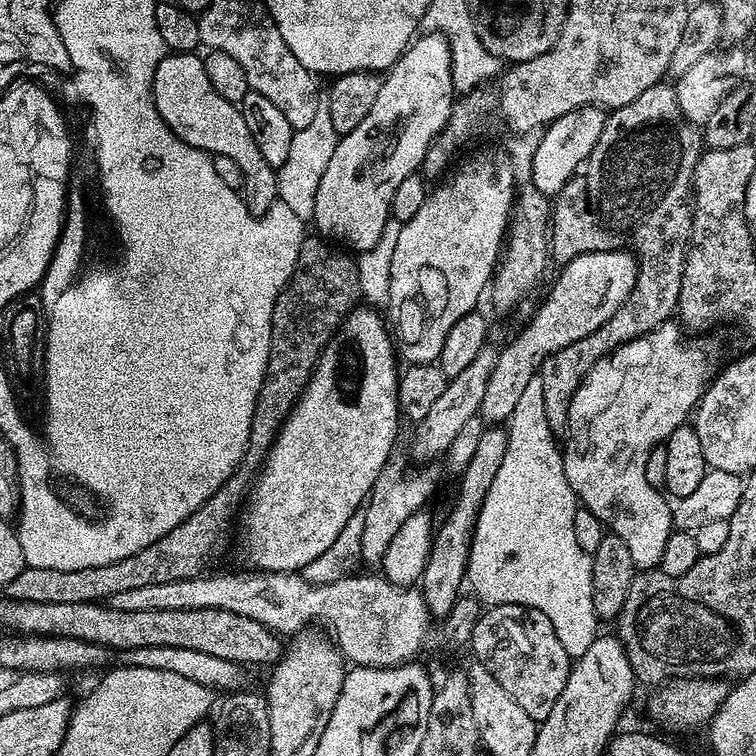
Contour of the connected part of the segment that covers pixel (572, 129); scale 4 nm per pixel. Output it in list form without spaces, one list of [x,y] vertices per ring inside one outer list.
[[[593,106],[582,108],[579,112],[567,112],[543,129],[544,137],[539,137],[533,158],[533,180],[538,190],[552,198],[564,189],[566,182],[580,171],[584,161],[594,150],[604,129],[605,119],[605,109]]]

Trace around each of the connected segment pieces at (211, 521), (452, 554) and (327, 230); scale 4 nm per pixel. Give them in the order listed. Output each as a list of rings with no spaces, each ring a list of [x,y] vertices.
[[[233,474],[223,486],[214,493],[209,500],[206,500],[190,518],[183,520],[170,534],[158,538],[146,550],[138,550],[138,554],[130,554],[130,558],[122,558],[122,562],[110,562],[106,566],[90,566],[86,570],[46,570],[45,568],[24,567],[22,574],[14,578],[14,582],[3,585],[3,595],[10,600],[25,600],[26,602],[82,602],[91,604],[102,602],[111,598],[114,594],[122,594],[122,590],[138,590],[147,584],[161,584],[162,582],[174,582],[175,580],[189,580],[191,576],[199,576],[205,571],[204,568],[215,556],[224,552],[224,539],[228,536],[228,527],[232,519],[237,519],[242,508],[242,501],[250,488],[249,477]]]
[[[485,427],[474,455],[459,473],[460,485],[456,488],[456,501],[453,502],[452,509],[445,514],[444,521],[441,524],[439,521],[435,529],[428,561],[418,581],[420,593],[424,595],[428,611],[433,617],[447,618],[457,600],[461,599],[460,587],[465,587],[466,584],[468,559],[472,553],[472,535],[476,529],[476,519],[482,502],[490,490],[490,482],[494,482],[494,474],[498,474],[498,466],[502,466],[502,458],[506,458],[507,445],[507,427]]]
[[[424,34],[413,39],[395,66],[389,68],[383,77],[382,90],[378,90],[378,98],[374,101],[370,114],[366,114],[365,120],[355,130],[350,130],[350,134],[339,137],[336,141],[334,154],[318,184],[311,219],[311,223],[316,224],[315,231],[321,237],[341,245],[349,244],[344,246],[356,248],[357,253],[371,250],[380,241],[384,227],[390,221],[394,190],[398,190],[401,182],[423,165],[426,150],[450,118],[454,107],[452,95],[451,47],[447,38],[441,34]]]

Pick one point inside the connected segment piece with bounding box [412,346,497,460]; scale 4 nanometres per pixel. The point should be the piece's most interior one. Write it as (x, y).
(461, 400)

